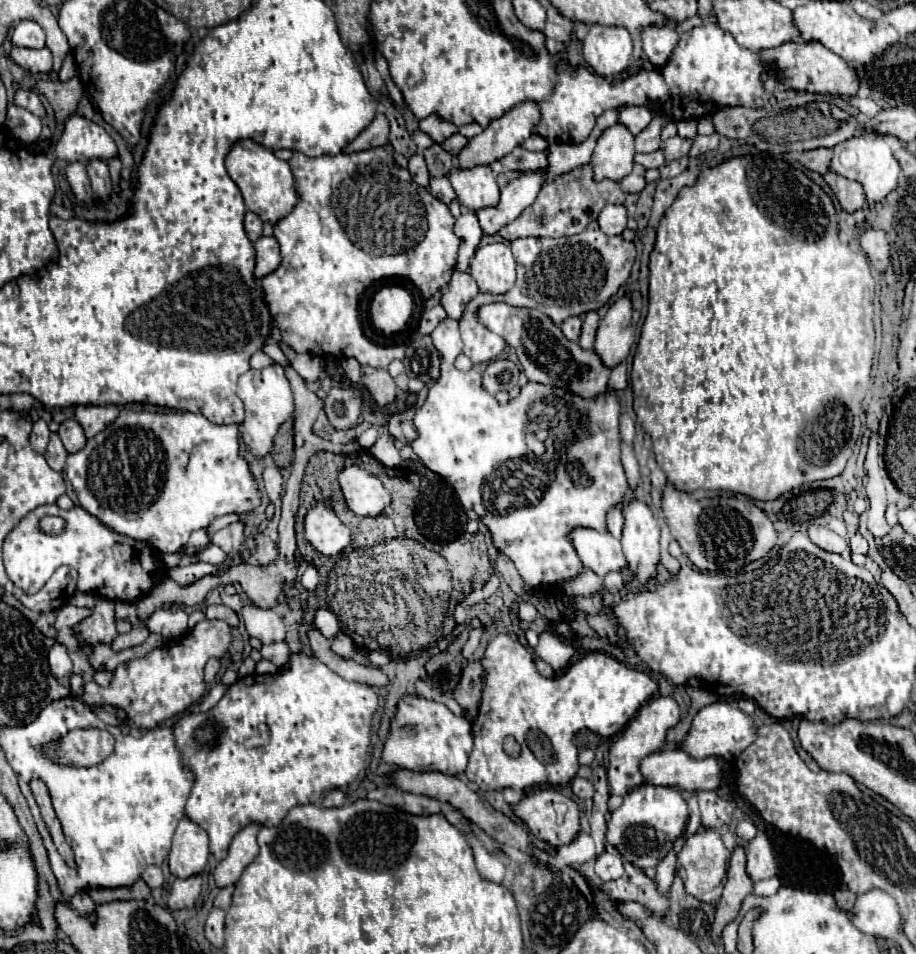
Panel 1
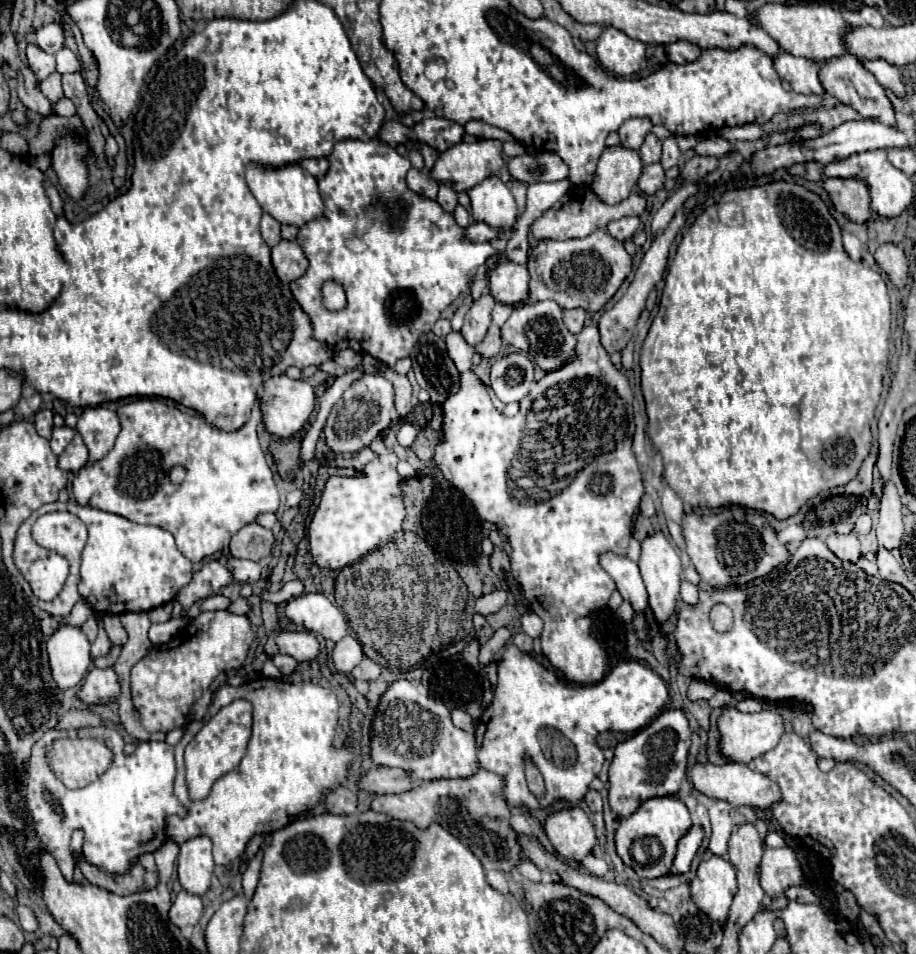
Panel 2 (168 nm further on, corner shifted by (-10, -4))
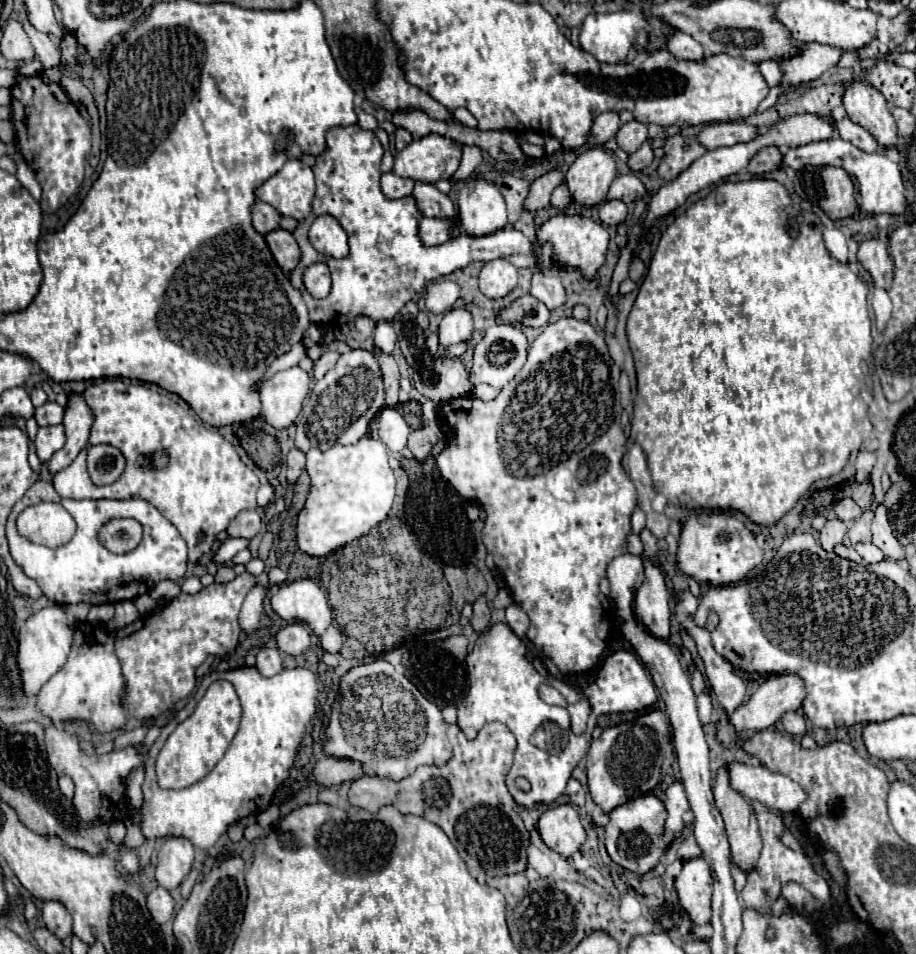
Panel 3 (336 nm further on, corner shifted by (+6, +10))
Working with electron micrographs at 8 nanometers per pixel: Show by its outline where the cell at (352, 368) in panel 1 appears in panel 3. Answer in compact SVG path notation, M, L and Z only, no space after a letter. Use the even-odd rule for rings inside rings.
M326 352L326 354L314 364L314 376L316 376L316 380L320 380L320 378L336 364L338 358L340 358L338 352Z

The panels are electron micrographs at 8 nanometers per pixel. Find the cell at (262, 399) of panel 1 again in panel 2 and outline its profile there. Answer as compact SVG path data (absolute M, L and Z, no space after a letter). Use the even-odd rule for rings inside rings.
M286 374L280 376L272 376L264 382L264 386L260 386L258 390L258 398L260 398L260 410L262 410L262 422L266 432L276 434L280 438L290 438L292 434L296 434L298 430L304 428L304 424L308 422L312 410L314 410L314 388L304 382L304 380L292 380Z

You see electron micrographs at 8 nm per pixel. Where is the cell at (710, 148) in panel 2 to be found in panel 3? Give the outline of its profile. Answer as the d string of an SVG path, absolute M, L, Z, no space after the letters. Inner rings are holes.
M720 122L720 124L708 124L698 134L698 142L704 144L708 150L720 148L720 146L734 146L740 142L750 142L760 134L756 126L740 124L740 122Z

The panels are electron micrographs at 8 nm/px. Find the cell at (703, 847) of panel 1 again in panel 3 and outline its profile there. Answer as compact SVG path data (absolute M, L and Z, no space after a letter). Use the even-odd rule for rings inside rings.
M704 858L684 862L674 884L678 902L688 912L692 924L708 924L712 918L712 874Z

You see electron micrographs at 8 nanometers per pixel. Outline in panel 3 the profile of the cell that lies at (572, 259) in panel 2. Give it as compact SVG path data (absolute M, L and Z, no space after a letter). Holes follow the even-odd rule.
M558 214L554 218L550 218L546 224L540 226L538 230L538 240L546 242L550 240L554 246L554 258L558 262L564 262L564 266L574 266L578 268L586 278L592 278L596 274L596 270L604 264L606 260L606 252L608 252L608 242L610 236L604 230L602 224L584 218L584 216L566 216L566 214Z

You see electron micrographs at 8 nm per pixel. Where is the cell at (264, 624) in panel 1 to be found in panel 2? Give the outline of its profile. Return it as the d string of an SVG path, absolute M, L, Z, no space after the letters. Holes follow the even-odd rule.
M280 630L280 632L276 632L274 640L278 644L280 654L288 654L298 662L316 658L318 650L320 650L318 640L310 632L286 632L286 630Z

